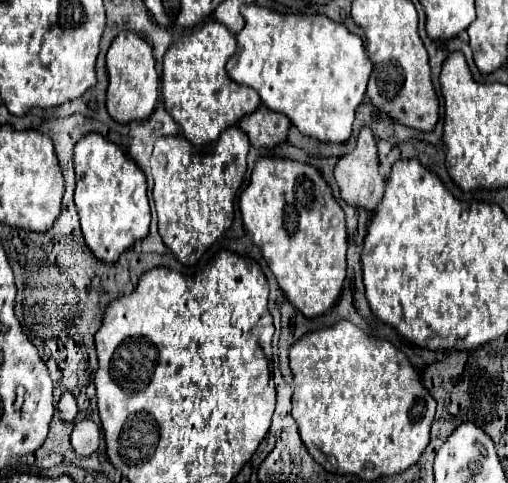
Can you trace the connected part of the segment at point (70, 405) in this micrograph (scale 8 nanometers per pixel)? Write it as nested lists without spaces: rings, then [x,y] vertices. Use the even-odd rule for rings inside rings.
[[[64,393],[60,403],[58,403],[58,409],[60,409],[60,415],[64,421],[74,421],[74,417],[78,415],[76,411],[76,399],[70,395],[70,393]]]

